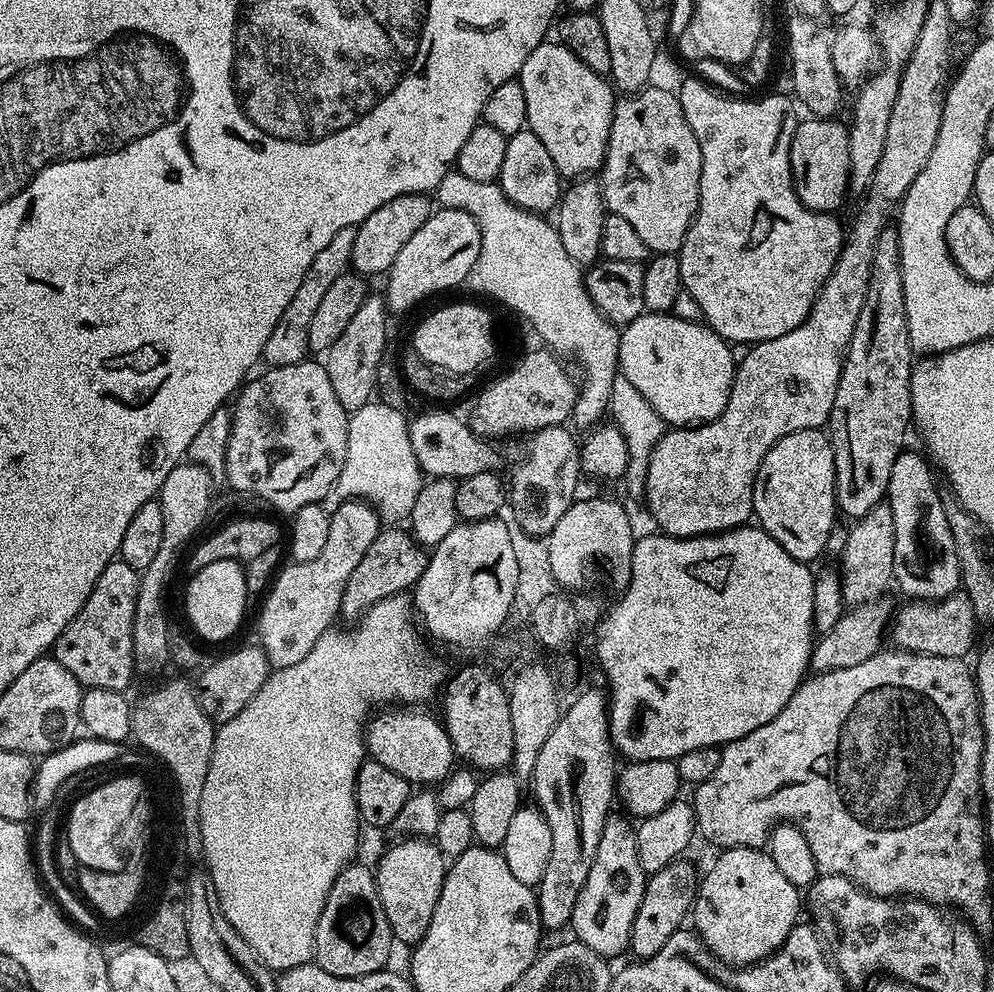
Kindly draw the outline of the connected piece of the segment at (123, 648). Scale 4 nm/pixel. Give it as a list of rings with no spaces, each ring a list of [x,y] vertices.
[[[122,559],[110,561],[106,570],[94,582],[90,598],[78,610],[74,622],[62,630],[50,652],[56,661],[85,689],[101,688],[124,692],[132,680],[132,671],[137,671],[138,661],[134,654],[134,610],[138,602],[140,572]]]

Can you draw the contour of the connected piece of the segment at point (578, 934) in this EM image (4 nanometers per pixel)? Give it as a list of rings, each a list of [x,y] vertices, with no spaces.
[[[609,815],[602,830],[602,838],[598,838],[598,854],[594,854],[594,866],[590,866],[590,874],[586,874],[586,886],[582,886],[578,902],[574,904],[570,925],[571,931],[576,931],[573,932],[575,939],[605,958],[629,951],[630,930],[634,926],[638,906],[642,906],[646,883],[642,862],[638,862],[633,821],[623,815],[616,815]]]

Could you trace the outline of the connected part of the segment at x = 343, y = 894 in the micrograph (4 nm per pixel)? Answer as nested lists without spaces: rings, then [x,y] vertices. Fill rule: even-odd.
[[[353,862],[334,878],[326,906],[316,927],[315,963],[326,974],[335,976],[361,976],[374,974],[385,967],[392,952],[394,937],[390,922],[386,922],[386,910],[382,910],[382,898],[378,898],[376,874],[371,867]]]

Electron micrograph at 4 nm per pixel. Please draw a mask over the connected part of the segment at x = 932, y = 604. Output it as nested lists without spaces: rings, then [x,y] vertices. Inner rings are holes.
[[[957,590],[941,600],[909,599],[904,603],[908,604],[895,609],[890,623],[890,640],[897,649],[955,660],[967,657],[976,638],[978,621],[966,593]]]

